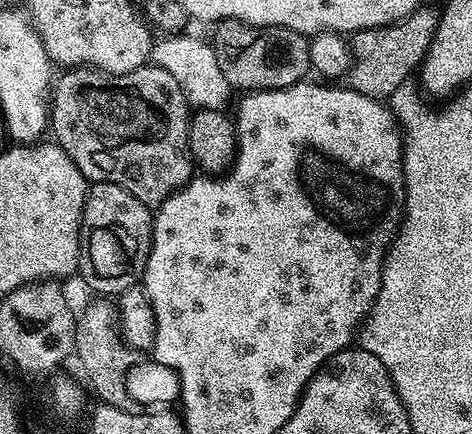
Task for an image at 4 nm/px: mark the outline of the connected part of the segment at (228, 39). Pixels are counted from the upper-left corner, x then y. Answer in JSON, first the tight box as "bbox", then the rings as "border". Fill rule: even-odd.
{"bbox":[214,20,312,90],"border":[[[230,20],[218,22],[214,29],[217,66],[232,90],[284,89],[296,85],[312,72],[309,41],[298,28]]]}

